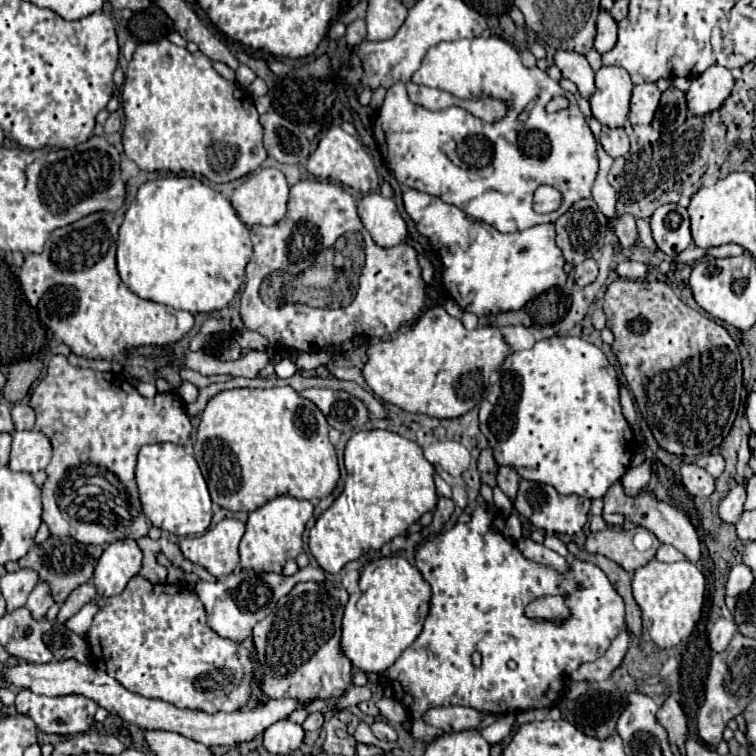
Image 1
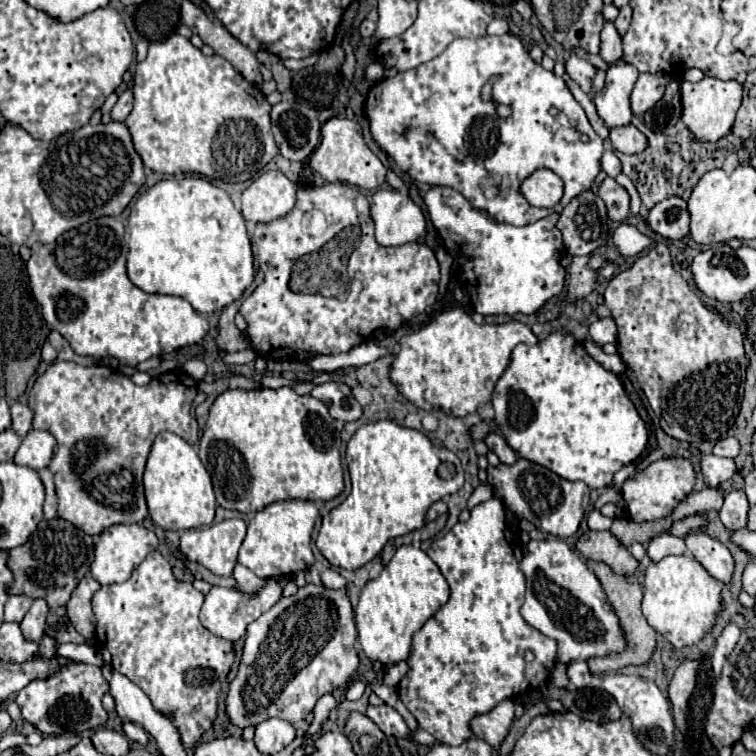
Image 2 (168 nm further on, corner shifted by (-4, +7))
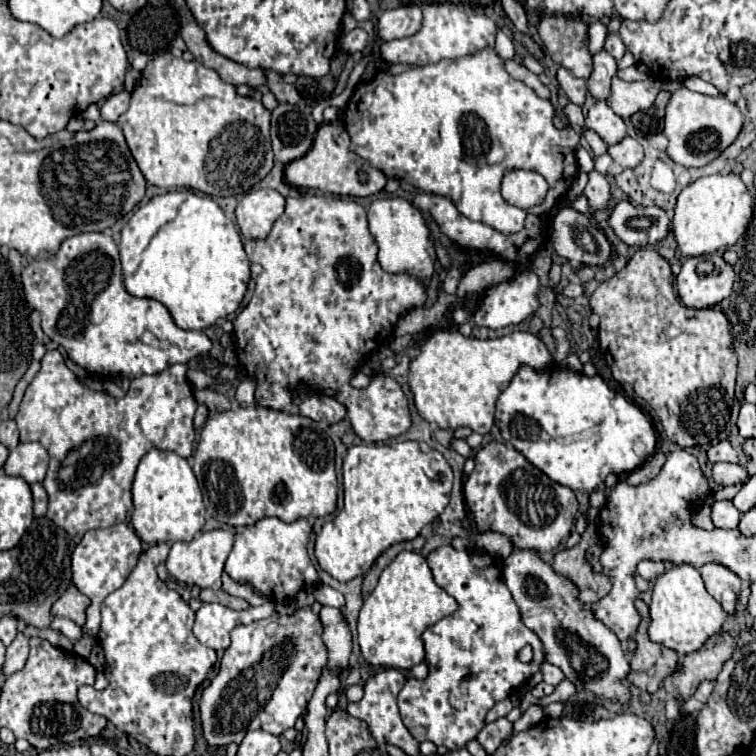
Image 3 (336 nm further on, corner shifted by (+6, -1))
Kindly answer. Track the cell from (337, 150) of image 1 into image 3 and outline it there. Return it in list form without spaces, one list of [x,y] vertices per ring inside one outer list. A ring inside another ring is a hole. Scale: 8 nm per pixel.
[[[340,123],[320,125],[312,149],[304,157],[292,161],[286,167],[284,177],[286,177],[286,183],[294,187],[310,187],[310,189],[320,189],[324,193],[334,193],[344,197],[368,197],[382,191],[386,185],[386,175],[374,169],[366,159],[358,157],[350,149],[350,137],[344,125]]]

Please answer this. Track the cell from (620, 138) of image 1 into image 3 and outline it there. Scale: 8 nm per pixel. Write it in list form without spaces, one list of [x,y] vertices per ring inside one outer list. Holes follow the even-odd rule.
[[[626,137],[622,139],[622,143],[614,145],[614,147],[608,147],[608,153],[612,155],[612,159],[620,165],[620,167],[636,167],[638,163],[642,163],[644,159],[644,151],[642,151],[642,145],[632,139],[632,137]]]

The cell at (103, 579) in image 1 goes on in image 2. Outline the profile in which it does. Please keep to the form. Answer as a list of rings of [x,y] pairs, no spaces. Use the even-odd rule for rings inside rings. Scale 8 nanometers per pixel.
[[[116,525],[104,531],[96,543],[94,551],[94,563],[90,567],[90,573],[94,579],[98,579],[102,585],[108,583],[122,583],[128,579],[128,575],[138,567],[148,553],[152,553],[158,547],[158,539],[150,527],[144,525]]]

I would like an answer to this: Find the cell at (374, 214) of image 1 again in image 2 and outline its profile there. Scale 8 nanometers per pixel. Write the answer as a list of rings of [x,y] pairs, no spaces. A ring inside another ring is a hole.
[[[380,189],[372,195],[370,211],[372,211],[372,219],[376,223],[376,241],[380,245],[404,245],[410,241],[424,243],[426,219],[422,215],[420,207],[414,205],[414,201],[408,195],[396,191],[396,189]]]

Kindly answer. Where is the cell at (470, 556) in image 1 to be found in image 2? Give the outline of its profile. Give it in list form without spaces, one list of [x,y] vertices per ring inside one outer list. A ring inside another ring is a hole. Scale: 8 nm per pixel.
[[[484,501],[472,509],[468,521],[456,523],[446,535],[432,541],[428,557],[440,567],[450,585],[450,599],[442,605],[424,627],[412,637],[412,651],[408,655],[408,673],[398,683],[398,695],[408,711],[418,721],[418,727],[436,737],[438,743],[456,745],[468,739],[468,719],[490,711],[496,703],[512,699],[528,687],[538,687],[558,661],[558,641],[530,627],[522,615],[520,605],[524,599],[526,577],[520,569],[522,553],[518,551],[518,539],[506,527],[502,501]],[[524,651],[534,653],[534,661],[524,661]]]

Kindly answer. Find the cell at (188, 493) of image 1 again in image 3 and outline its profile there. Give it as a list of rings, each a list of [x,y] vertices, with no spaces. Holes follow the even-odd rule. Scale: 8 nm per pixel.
[[[158,449],[150,451],[138,465],[132,495],[132,527],[136,535],[146,543],[192,541],[206,523],[206,507],[198,481],[188,461],[176,453]]]

